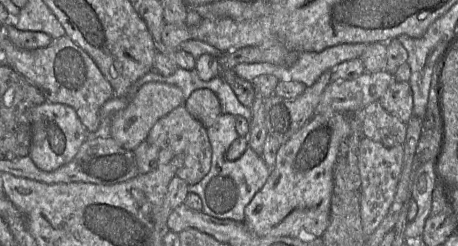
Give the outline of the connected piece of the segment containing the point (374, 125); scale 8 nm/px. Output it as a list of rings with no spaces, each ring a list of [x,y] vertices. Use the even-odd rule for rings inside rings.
[[[378,101],[368,104],[357,114],[360,114],[363,136],[385,147],[403,145],[407,131],[406,123],[387,112]]]

